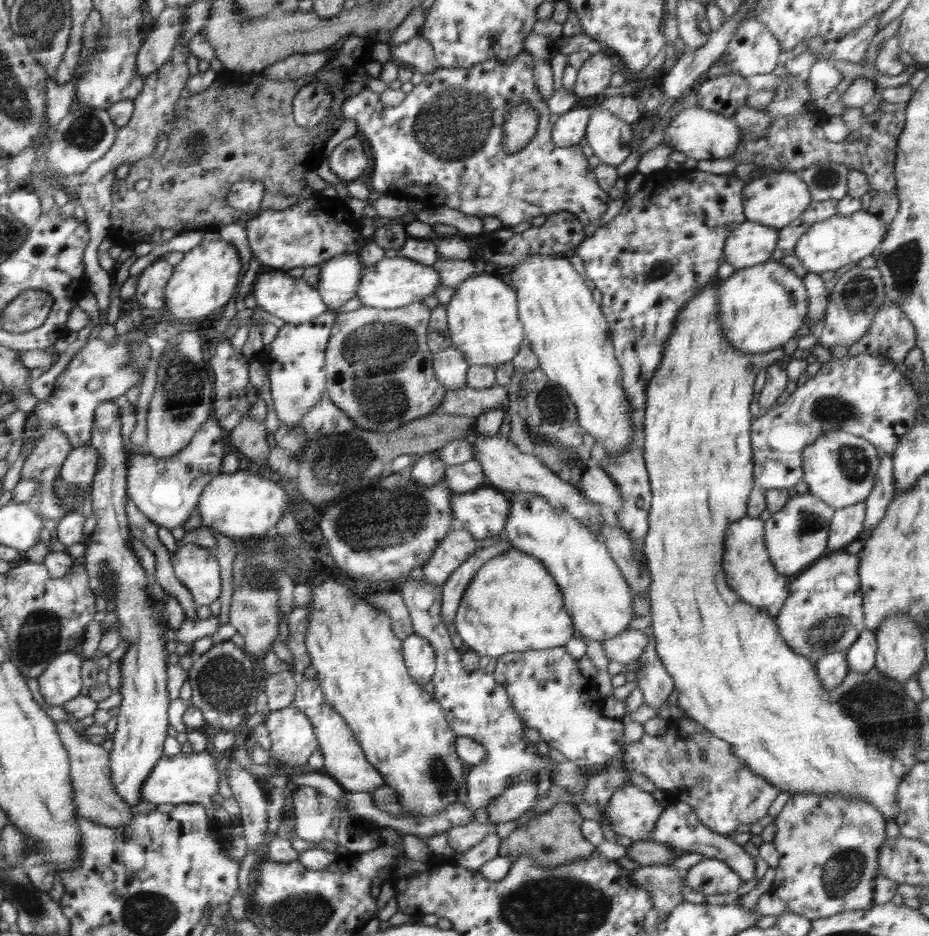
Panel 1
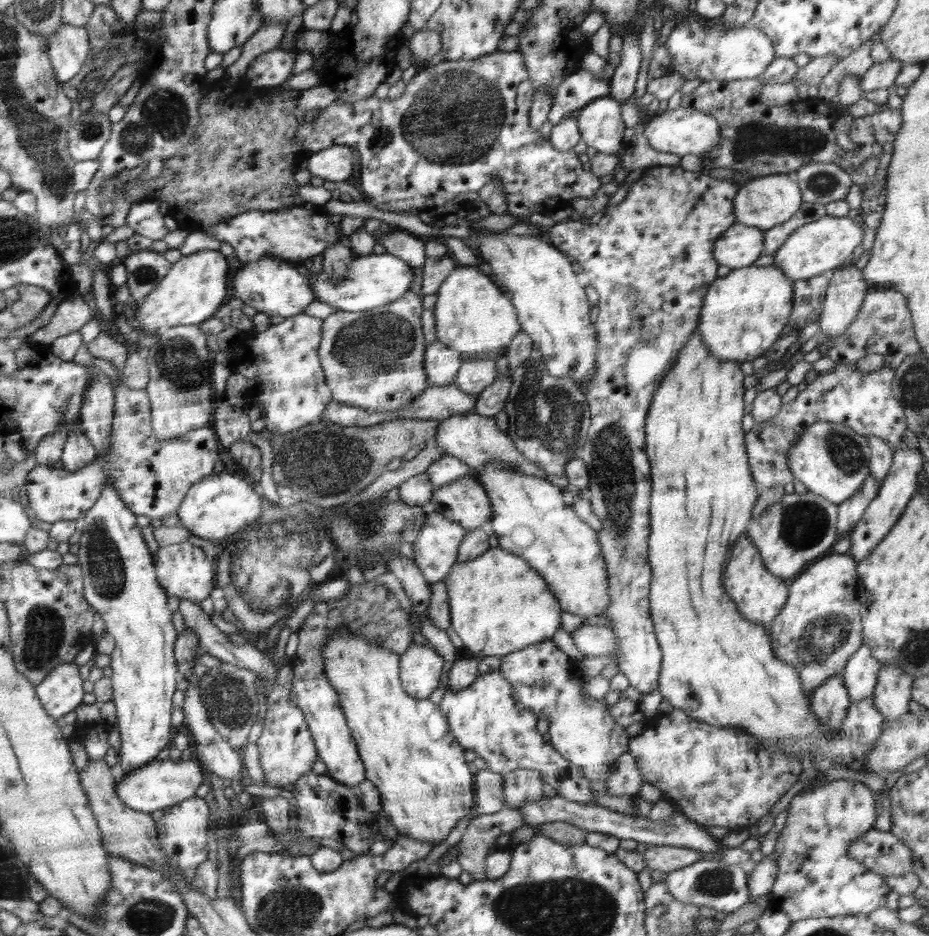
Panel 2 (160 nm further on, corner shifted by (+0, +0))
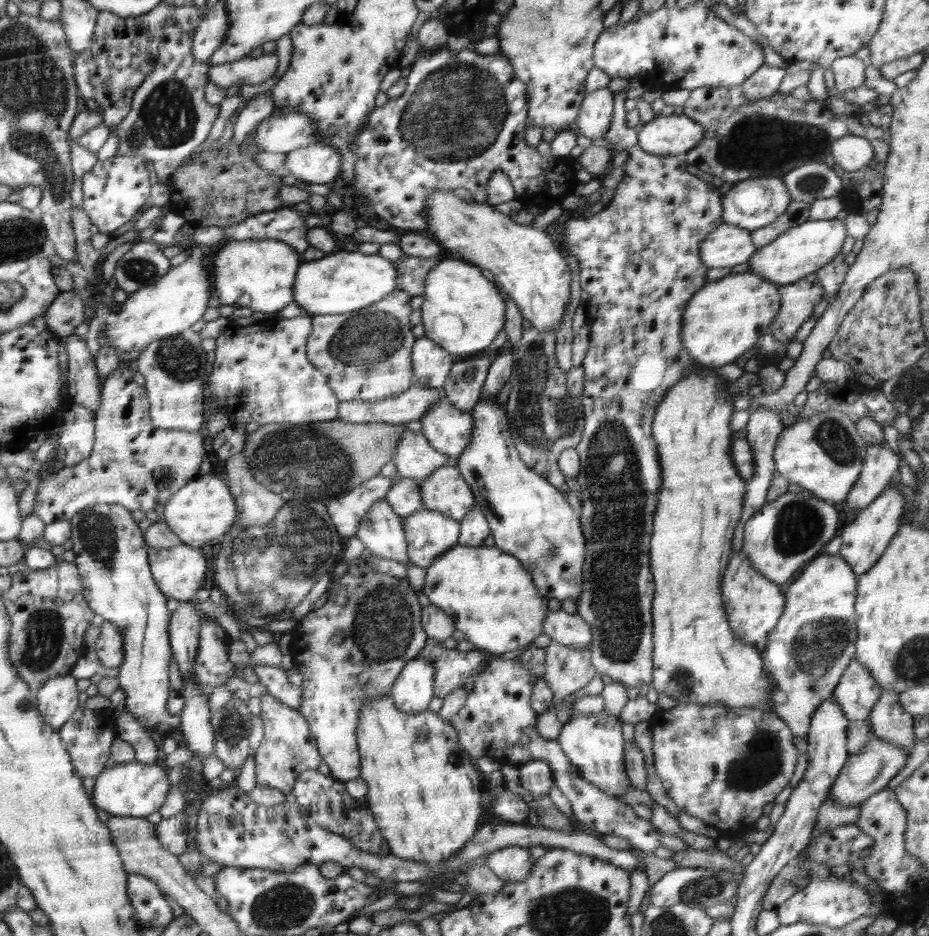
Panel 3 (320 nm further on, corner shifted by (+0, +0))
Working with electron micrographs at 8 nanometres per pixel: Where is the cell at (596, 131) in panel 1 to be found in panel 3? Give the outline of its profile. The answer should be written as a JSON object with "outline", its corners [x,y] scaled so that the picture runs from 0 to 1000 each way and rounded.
{"outline":[[[653,94],[635,98],[625,109],[621,141],[626,145],[646,151],[659,130],[660,99]]]}

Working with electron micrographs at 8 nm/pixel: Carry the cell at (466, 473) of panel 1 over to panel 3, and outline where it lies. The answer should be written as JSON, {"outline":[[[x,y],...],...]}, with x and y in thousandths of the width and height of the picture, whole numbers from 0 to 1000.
{"outline":[[[432,462],[428,476],[421,489],[429,509],[457,512],[480,496],[481,486],[463,476],[453,462]]]}

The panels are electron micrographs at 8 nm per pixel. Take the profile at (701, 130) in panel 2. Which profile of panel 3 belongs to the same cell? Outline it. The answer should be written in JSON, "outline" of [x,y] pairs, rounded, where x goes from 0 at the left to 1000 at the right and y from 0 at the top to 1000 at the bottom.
{"outline":[[[710,121],[708,125],[691,134],[686,151],[692,162],[735,168],[747,159],[758,144],[757,135],[736,121],[723,121],[719,124]]]}

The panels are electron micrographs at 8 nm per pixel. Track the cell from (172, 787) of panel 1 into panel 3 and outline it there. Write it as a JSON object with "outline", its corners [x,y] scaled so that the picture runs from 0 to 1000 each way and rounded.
{"outline":[[[145,811],[142,814],[112,819],[110,827],[101,835],[99,853],[101,859],[115,870],[156,874],[177,859],[179,848],[181,848],[179,823],[174,818],[168,818],[168,815],[153,815]]]}

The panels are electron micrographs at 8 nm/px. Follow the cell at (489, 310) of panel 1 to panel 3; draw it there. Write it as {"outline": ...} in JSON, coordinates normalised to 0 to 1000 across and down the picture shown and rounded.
{"outline":[[[479,276],[475,277],[470,280],[468,285],[464,286],[464,290],[461,290],[461,293],[457,297],[456,302],[456,325],[452,328],[452,333],[454,338],[454,346],[456,347],[456,357],[459,360],[466,363],[471,370],[475,370],[480,376],[487,378],[489,387],[493,385],[499,385],[502,380],[506,380],[506,378],[512,378],[512,376],[517,376],[517,374],[521,374],[521,372],[525,372],[527,368],[532,365],[533,359],[541,351],[544,345],[544,331],[545,331],[545,323],[546,318],[545,315],[540,313],[538,307],[523,298],[518,292],[519,286],[510,281],[504,281],[502,278],[497,277],[487,277],[487,276]]]}

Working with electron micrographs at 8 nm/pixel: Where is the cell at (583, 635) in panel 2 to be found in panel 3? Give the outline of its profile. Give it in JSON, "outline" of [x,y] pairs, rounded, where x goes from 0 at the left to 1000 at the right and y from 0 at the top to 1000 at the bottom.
{"outline":[[[605,650],[588,657],[583,663],[583,676],[590,678],[595,686],[617,693],[628,696],[637,690],[635,668],[620,655],[614,656]]]}

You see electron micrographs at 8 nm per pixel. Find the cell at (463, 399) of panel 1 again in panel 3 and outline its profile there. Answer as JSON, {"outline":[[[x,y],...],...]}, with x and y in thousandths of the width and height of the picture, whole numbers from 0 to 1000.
{"outline":[[[445,410],[431,421],[404,428],[376,427],[365,431],[363,447],[381,453],[436,453],[451,449],[465,431],[479,426],[479,417]]]}

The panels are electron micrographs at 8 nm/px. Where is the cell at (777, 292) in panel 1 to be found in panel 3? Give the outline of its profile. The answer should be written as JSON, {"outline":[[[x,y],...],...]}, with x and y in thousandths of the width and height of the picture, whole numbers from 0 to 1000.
{"outline":[[[811,291],[787,292],[761,301],[746,314],[734,334],[734,370],[749,388],[766,393],[788,388],[801,376],[811,379],[816,361],[828,355],[840,325],[840,306]]]}

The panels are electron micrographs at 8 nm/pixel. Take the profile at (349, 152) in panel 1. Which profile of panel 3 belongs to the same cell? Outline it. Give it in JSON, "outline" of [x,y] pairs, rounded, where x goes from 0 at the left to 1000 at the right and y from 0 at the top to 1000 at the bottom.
{"outline":[[[351,154],[319,158],[308,165],[306,178],[327,196],[352,197],[368,182],[368,168]]]}

